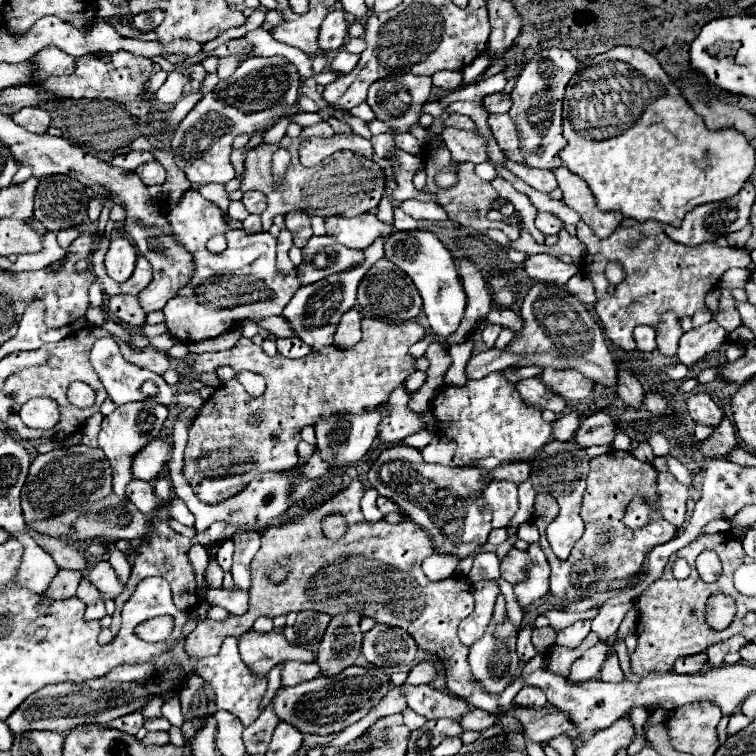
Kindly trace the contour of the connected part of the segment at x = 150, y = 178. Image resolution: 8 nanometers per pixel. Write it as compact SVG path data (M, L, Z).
M146 162L142 166L136 168L136 174L142 178L142 182L146 186L152 186L152 184L164 184L166 182L166 170L160 162Z

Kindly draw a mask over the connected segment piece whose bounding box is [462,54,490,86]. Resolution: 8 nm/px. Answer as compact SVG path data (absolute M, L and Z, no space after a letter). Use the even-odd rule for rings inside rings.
M484 54L478 56L470 66L466 66L466 68L462 70L462 86L476 82L488 66L490 66L490 60L488 60Z

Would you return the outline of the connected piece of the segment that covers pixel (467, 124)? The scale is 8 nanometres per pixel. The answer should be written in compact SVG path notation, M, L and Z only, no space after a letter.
M450 114L448 118L448 126L452 128L468 128L468 130L474 130L474 122L468 118L468 116L462 116L462 114Z

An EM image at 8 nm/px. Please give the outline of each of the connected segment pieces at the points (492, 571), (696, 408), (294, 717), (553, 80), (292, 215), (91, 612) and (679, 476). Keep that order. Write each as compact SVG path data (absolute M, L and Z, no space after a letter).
M482 552L474 558L474 566L470 570L470 580L476 582L476 580L486 580L486 578L494 578L498 580L500 578L500 562L496 558L494 552Z
M690 392L686 404L692 420L702 422L706 426L718 426L720 420L724 418L722 410L716 406L708 392Z
M350 666L338 676L318 676L316 680L282 688L274 698L274 710L280 720L292 724L304 734L330 734L348 728L364 718L390 692L390 676L382 668Z
M544 48L524 64L514 90L510 92L512 108L508 114L516 122L524 162L532 168L552 170L562 166L562 160L558 158L560 148L566 144L566 138L562 136L562 98L566 84L576 74L576 70L578 62L568 50Z
M294 210L294 212L288 212L288 214L284 216L284 224L286 224L286 230L292 232L294 244L296 244L298 248L304 248L304 244L306 244L308 238L312 236L310 216L308 216L306 212Z
M98 600L98 602L94 602L94 604L90 604L90 606L86 608L84 618L86 618L86 620L100 620L104 614L106 614L104 602L102 602L102 600Z
M664 456L664 460L666 460L666 466L668 466L668 472L678 480L678 482L682 482L682 484L686 484L686 486L690 486L692 484L692 476L690 476L690 472L674 458L674 456Z

